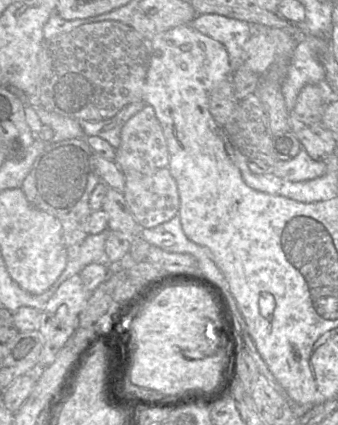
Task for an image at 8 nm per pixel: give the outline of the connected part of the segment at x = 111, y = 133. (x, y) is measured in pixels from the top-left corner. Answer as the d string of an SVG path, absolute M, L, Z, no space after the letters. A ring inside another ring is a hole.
M138 101L124 106L115 116L102 121L77 120L86 135L98 136L106 140L114 149L121 143L121 130L123 125L136 113L138 113L146 103Z

